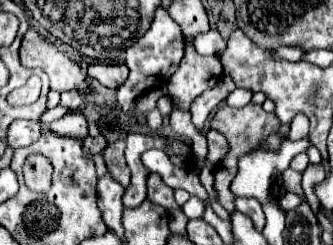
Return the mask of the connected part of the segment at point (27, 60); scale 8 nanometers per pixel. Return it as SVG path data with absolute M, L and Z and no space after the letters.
M29 29L21 41L21 63L25 67L41 67L51 81L51 89L69 91L79 87L77 69L69 57L47 43L37 31Z

